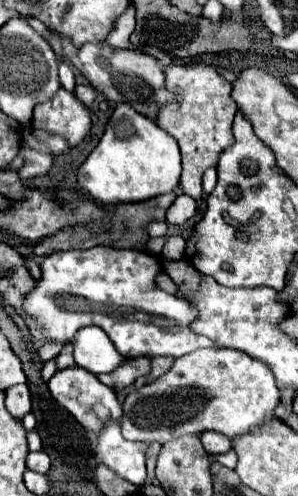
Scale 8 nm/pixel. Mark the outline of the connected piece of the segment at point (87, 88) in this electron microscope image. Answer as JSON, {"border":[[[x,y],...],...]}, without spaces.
{"border":[[[78,85],[76,91],[74,91],[74,95],[76,95],[86,107],[90,107],[92,101],[96,99],[96,89],[92,89],[92,85]]]}

